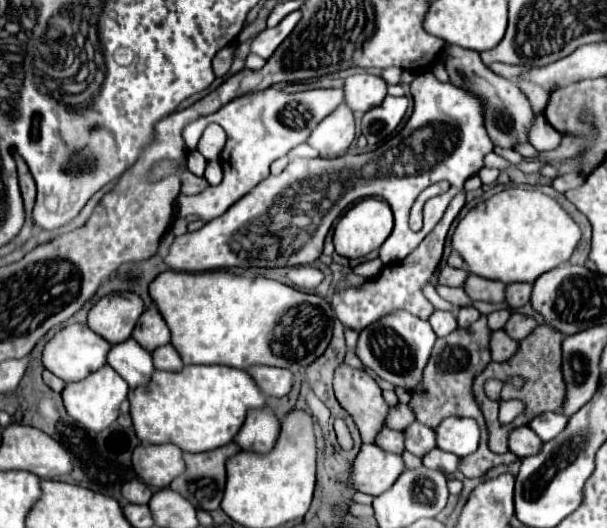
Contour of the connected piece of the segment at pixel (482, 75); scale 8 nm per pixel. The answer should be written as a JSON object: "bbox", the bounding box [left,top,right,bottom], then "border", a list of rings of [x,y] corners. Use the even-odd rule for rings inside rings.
{"bbox":[444,47,534,149],"border":[[[450,47],[448,59],[444,59],[444,65],[450,75],[450,83],[472,89],[472,93],[478,93],[478,97],[486,101],[486,131],[490,133],[490,139],[494,141],[494,145],[502,149],[514,149],[520,143],[528,143],[534,111],[530,107],[528,97],[520,91],[516,81],[498,77],[482,63],[480,53],[464,49],[464,47]]]}

